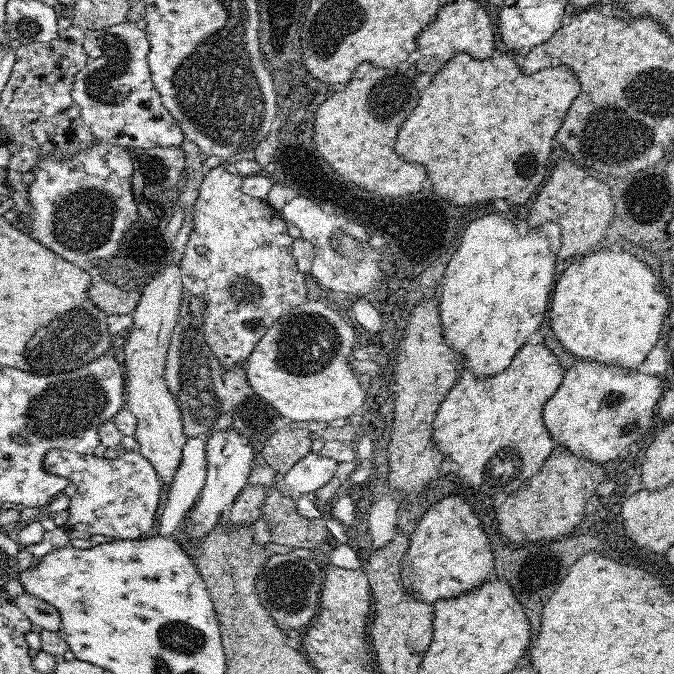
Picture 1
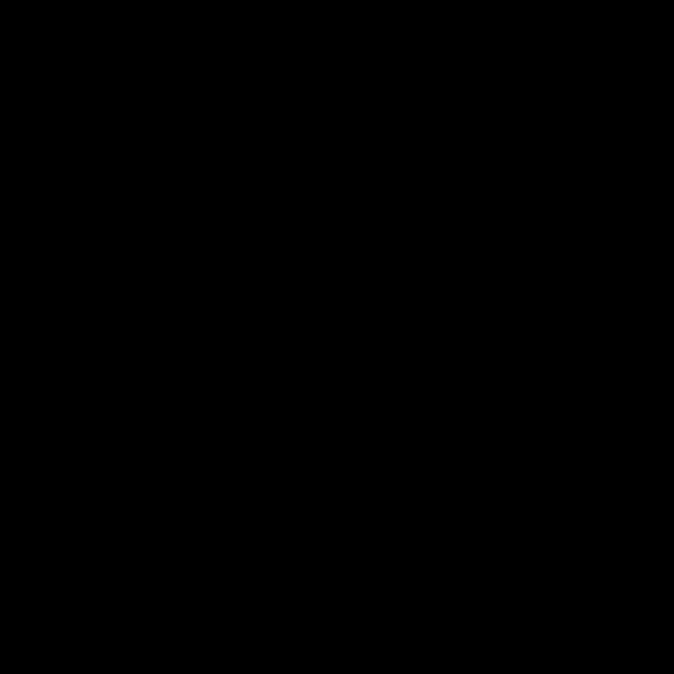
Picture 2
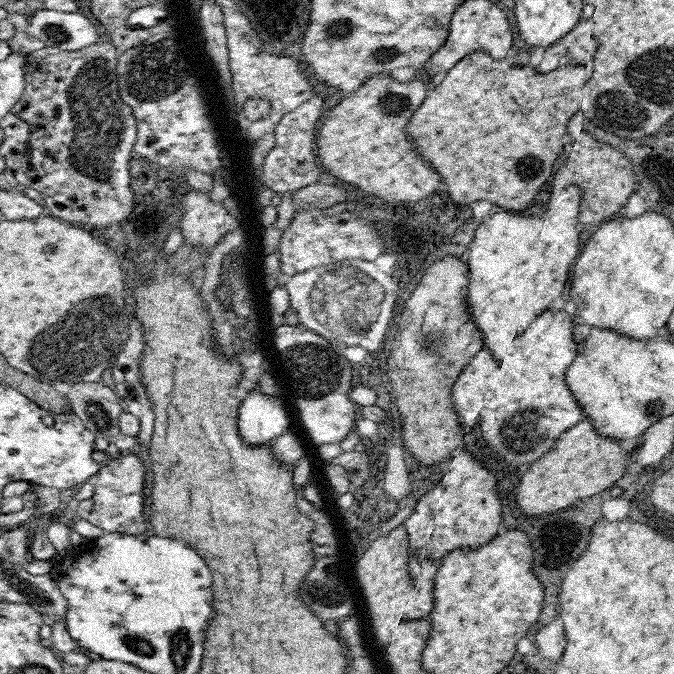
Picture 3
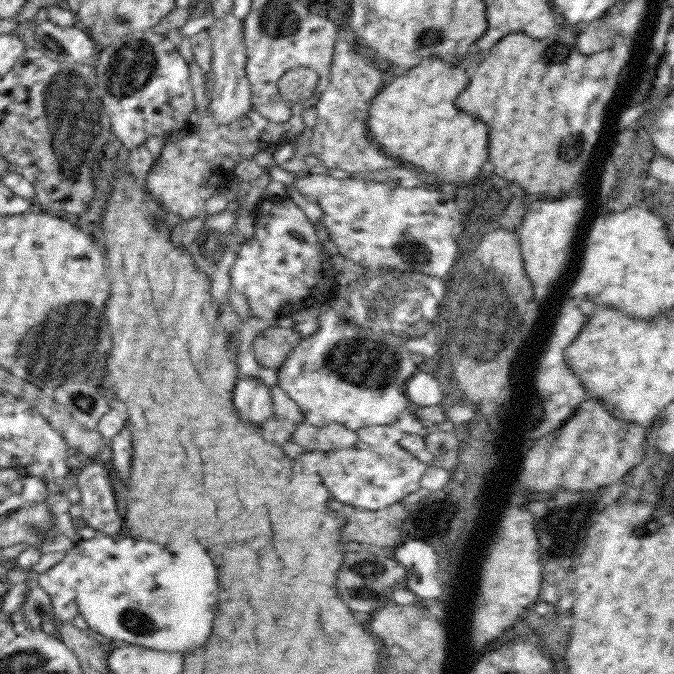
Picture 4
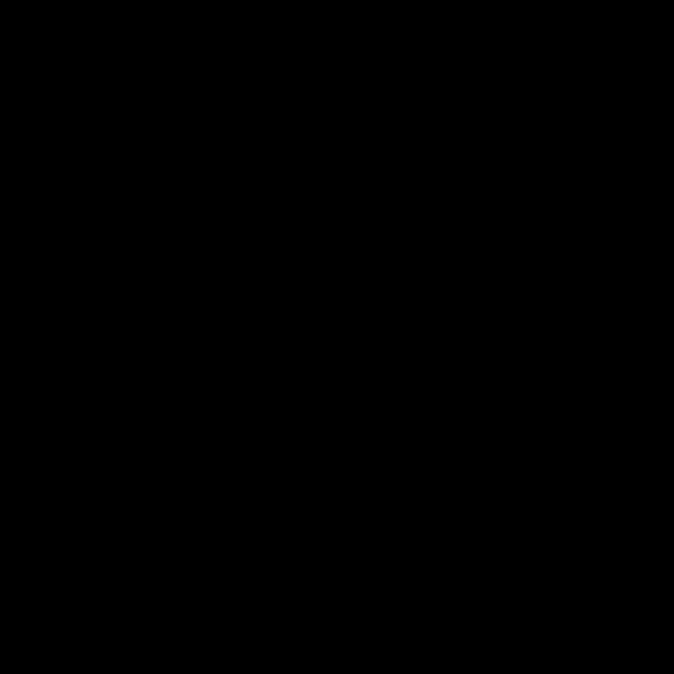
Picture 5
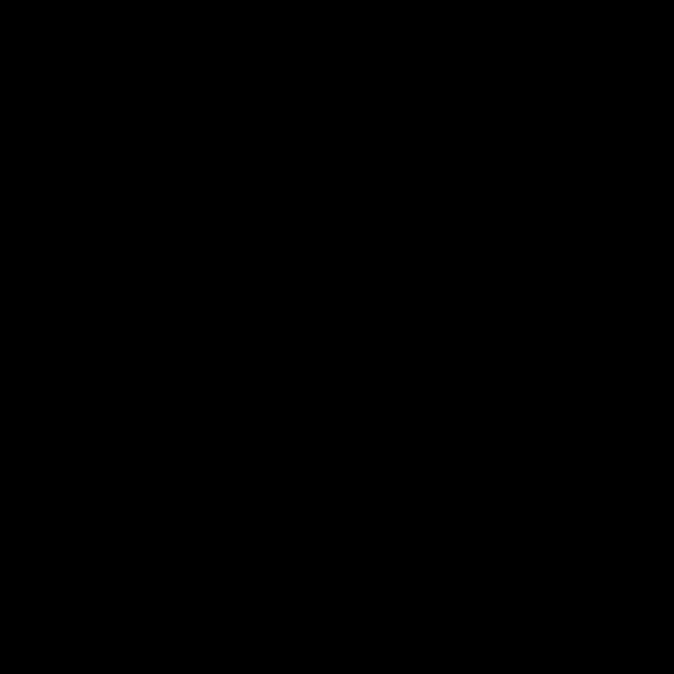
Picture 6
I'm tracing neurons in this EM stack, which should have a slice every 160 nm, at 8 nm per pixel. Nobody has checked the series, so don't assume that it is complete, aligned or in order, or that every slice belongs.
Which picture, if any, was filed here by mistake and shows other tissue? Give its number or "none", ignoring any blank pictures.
none

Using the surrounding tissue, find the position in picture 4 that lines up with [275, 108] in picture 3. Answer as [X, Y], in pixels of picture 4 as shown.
[312, 92]

